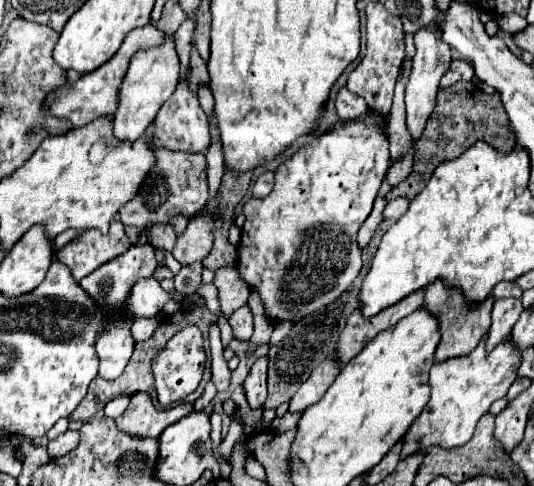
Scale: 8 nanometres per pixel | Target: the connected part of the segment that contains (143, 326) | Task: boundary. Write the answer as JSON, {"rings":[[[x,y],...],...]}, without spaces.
{"rings":[[[142,318],[142,320],[136,320],[132,324],[132,336],[134,340],[148,340],[152,336],[152,332],[156,330],[158,326],[158,318]]]}

